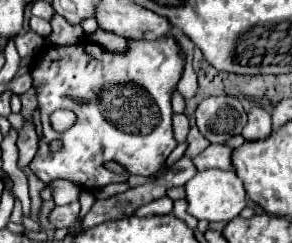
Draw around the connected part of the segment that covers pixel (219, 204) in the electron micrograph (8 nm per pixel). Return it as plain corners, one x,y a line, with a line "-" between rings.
205,170
205,172
197,172
195,178
191,178
185,184
187,190
187,202
189,208
187,212
193,214
197,220
209,220
209,222
229,222
233,218
239,216
239,212
247,206
247,192
243,188
241,178
233,172
233,170

